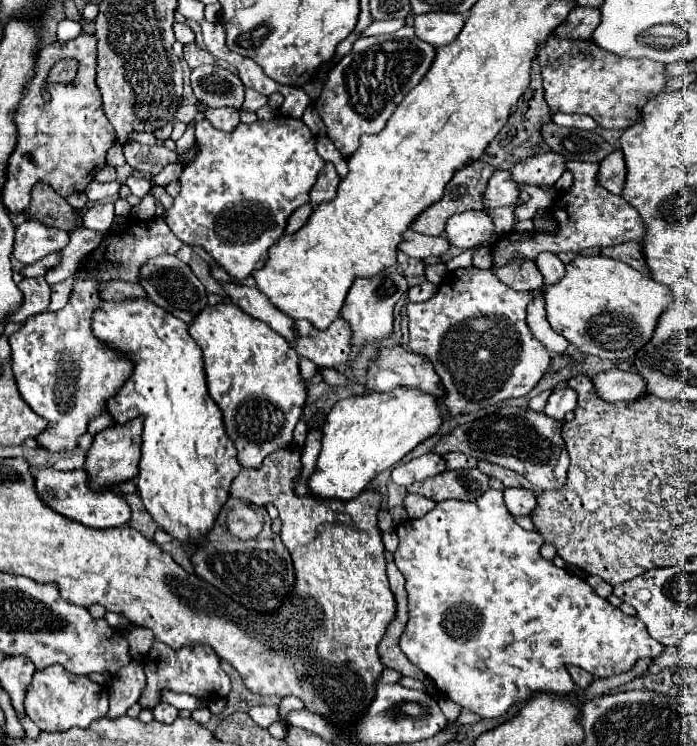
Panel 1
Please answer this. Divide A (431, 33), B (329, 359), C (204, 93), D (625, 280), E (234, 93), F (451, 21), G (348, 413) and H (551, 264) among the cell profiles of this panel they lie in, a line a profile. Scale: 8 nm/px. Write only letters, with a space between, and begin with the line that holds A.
A F
B
C E
D
G
H

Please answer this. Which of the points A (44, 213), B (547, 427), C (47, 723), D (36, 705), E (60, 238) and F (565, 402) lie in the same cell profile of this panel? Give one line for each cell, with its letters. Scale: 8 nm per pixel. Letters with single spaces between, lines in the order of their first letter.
A
B
C D
E
F

